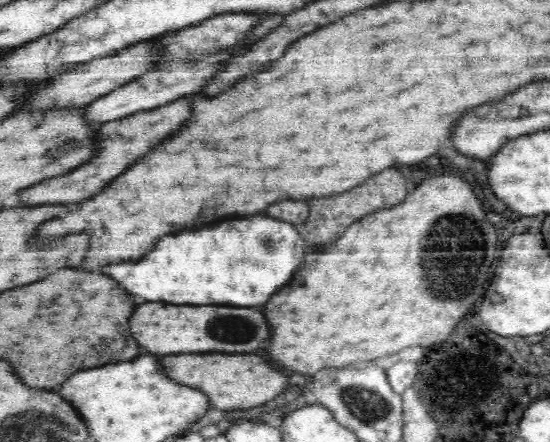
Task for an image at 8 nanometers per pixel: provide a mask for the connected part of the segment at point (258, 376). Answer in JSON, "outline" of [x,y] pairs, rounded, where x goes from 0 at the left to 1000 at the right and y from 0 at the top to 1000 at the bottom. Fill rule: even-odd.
{"outline":[[[322,801],[296,805],[293,828],[311,862],[373,887],[395,928],[455,925],[515,891],[525,878],[522,855],[464,801]]]}

